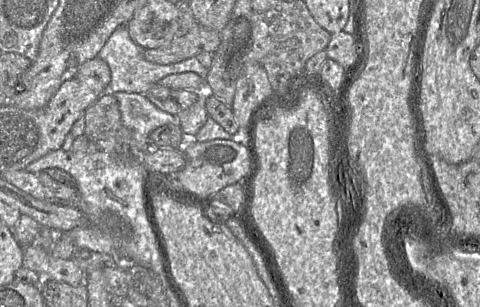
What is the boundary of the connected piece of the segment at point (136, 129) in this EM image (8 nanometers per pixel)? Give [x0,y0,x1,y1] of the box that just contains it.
[113,92,178,149]

